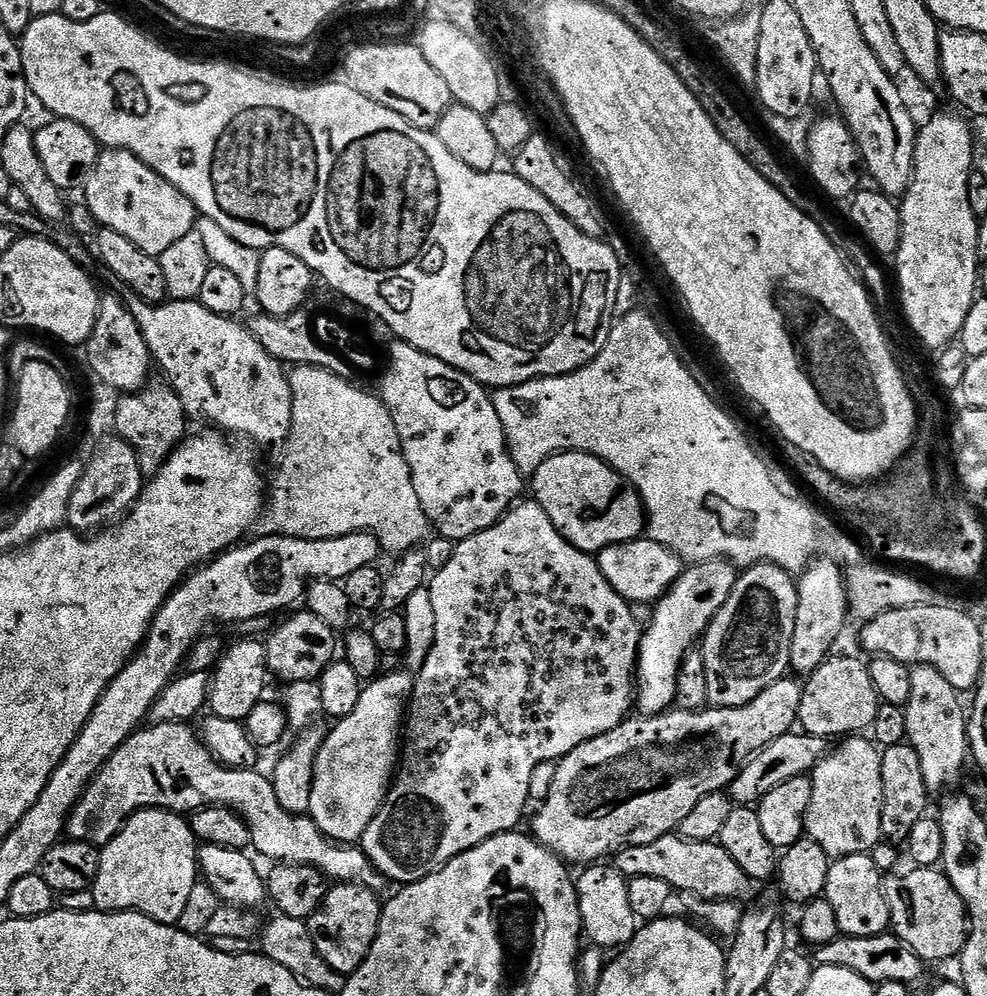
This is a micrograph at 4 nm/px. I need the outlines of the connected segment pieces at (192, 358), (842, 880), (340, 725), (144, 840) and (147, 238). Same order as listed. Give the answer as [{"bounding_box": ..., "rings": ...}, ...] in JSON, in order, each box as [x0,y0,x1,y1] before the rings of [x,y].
[{"bounding_box":[126,295,292,445],"rings":[[[129,295],[126,303],[130,314],[134,314],[134,322],[138,322],[142,330],[142,338],[146,338],[153,361],[168,375],[167,383],[176,391],[178,398],[182,398],[182,406],[189,417],[213,420],[217,429],[253,436],[260,444],[283,445],[287,441],[292,433],[292,395],[288,372],[279,360],[266,354],[262,342],[254,338],[251,327],[244,325],[243,328],[239,319],[206,310],[199,299],[169,299],[163,304],[154,305]]]},{"bounding_box":[823,854,892,938],"rings":[[[854,854],[832,860],[830,874],[826,874],[823,899],[834,906],[841,933],[854,938],[870,938],[889,931],[892,926],[890,906],[886,906],[884,876],[871,855]]]},{"bounding_box":[307,673,413,844],"rings":[[[413,673],[381,674],[360,689],[360,701],[348,716],[331,725],[314,766],[314,790],[307,815],[337,844],[363,841],[366,826],[383,806],[402,756],[402,729],[412,699]]]},{"bounding_box":[91,808,198,925],"rings":[[[143,808],[141,812],[136,812],[124,824],[124,828],[112,840],[103,845],[100,854],[100,865],[96,881],[93,882],[91,890],[94,894],[96,908],[101,912],[141,912],[143,916],[148,916],[160,924],[179,925],[182,918],[182,909],[186,907],[186,902],[190,898],[190,890],[198,883],[198,841],[192,833],[191,823],[181,813],[169,812],[166,808]]]},{"bounding_box":[82,151,198,257],"rings":[[[101,151],[94,170],[83,181],[83,188],[82,200],[88,204],[99,227],[130,238],[138,250],[146,250],[151,256],[160,257],[198,224],[198,213],[190,198],[129,152]]]}]

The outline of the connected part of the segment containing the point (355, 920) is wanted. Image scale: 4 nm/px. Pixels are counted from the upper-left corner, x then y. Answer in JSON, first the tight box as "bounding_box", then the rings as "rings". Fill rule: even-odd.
{"bounding_box":[307,882,382,978],"rings":[[[359,882],[333,883],[320,909],[307,921],[314,946],[318,946],[318,954],[322,954],[322,958],[326,958],[326,962],[330,962],[330,966],[334,966],[334,970],[338,970],[345,978],[362,966],[378,934],[382,900],[376,896],[379,895],[373,889]]]}

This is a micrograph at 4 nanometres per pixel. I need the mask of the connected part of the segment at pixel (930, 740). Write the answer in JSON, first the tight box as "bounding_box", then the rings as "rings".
{"bounding_box":[903,664,970,794],"rings":[[[918,664],[910,674],[910,698],[903,705],[906,714],[907,744],[918,750],[922,758],[922,778],[926,778],[929,793],[936,794],[947,784],[956,784],[964,776],[964,759],[970,756],[968,717],[961,693],[934,666]]]}

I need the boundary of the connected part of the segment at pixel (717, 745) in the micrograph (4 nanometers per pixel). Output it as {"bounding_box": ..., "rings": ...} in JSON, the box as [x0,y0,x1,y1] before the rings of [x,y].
{"bounding_box":[531,678,802,866],"rings":[[[785,678],[774,682],[766,690],[762,690],[762,694],[758,694],[758,698],[754,698],[754,702],[750,702],[746,706],[738,706],[737,708],[713,708],[708,706],[695,712],[669,710],[660,713],[659,716],[635,718],[636,720],[632,720],[633,718],[625,719],[624,723],[619,724],[614,730],[596,736],[593,740],[588,740],[582,746],[575,748],[570,754],[560,757],[554,774],[554,782],[550,782],[548,795],[543,797],[541,804],[544,805],[541,806],[540,813],[532,820],[531,835],[542,846],[546,846],[555,856],[559,856],[569,865],[587,866],[588,856],[604,858],[607,857],[607,852],[615,854],[622,848],[646,846],[646,842],[658,842],[658,838],[675,833],[681,822],[684,821],[684,816],[690,814],[690,810],[694,810],[694,806],[698,806],[698,802],[702,802],[702,798],[706,798],[706,794],[725,791],[728,785],[734,782],[734,778],[744,769],[744,764],[755,752],[760,752],[770,742],[774,742],[774,738],[782,738],[797,727],[796,715],[800,705],[801,687],[802,684],[799,679]]]}

